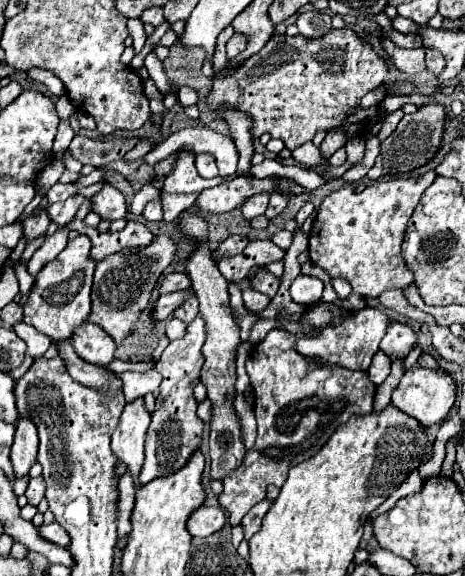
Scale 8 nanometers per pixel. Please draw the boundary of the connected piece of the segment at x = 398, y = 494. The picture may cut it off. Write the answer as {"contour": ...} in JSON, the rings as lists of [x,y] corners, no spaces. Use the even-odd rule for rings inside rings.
{"contour":[[[412,470],[410,474],[408,474],[408,478],[388,496],[388,500],[382,504],[382,506],[378,506],[374,511],[372,511],[368,518],[374,520],[377,516],[382,514],[382,512],[386,512],[388,508],[392,508],[402,496],[408,496],[408,494],[414,494],[416,490],[420,490],[420,486],[424,484],[424,480],[420,478],[420,474],[418,474],[418,470]]]}

